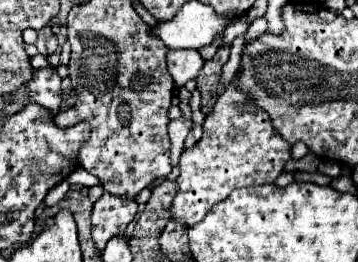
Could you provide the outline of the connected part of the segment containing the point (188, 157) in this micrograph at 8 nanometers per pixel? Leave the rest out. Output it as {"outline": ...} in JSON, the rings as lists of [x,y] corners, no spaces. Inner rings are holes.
{"outline":[[[226,87],[218,97],[212,115],[204,121],[204,135],[180,155],[180,189],[172,203],[172,219],[192,227],[202,221],[212,205],[224,201],[238,187],[272,183],[290,159],[290,145],[274,131],[266,111],[250,103],[242,91]]]}

